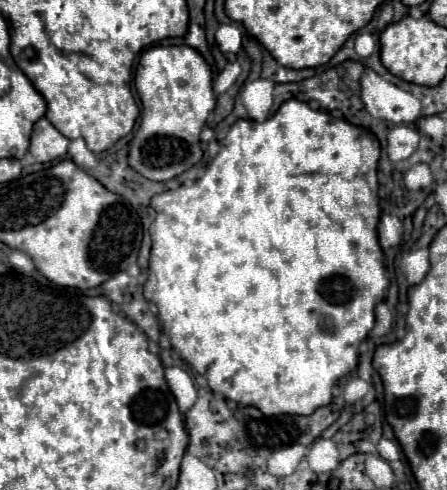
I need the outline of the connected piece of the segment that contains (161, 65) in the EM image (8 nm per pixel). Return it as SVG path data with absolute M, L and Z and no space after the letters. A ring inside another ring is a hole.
M188 45L150 47L142 53L134 85L142 101L142 121L130 145L130 167L146 179L168 181L202 159L200 131L216 107L212 91L212 69L204 57Z

